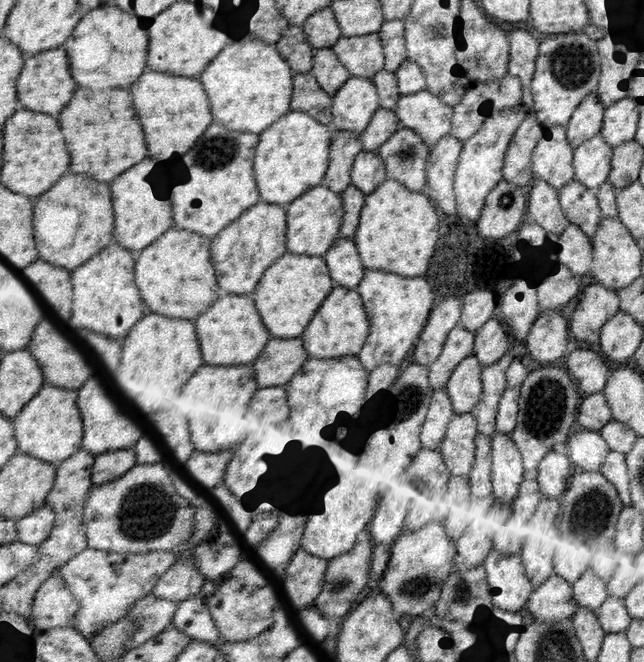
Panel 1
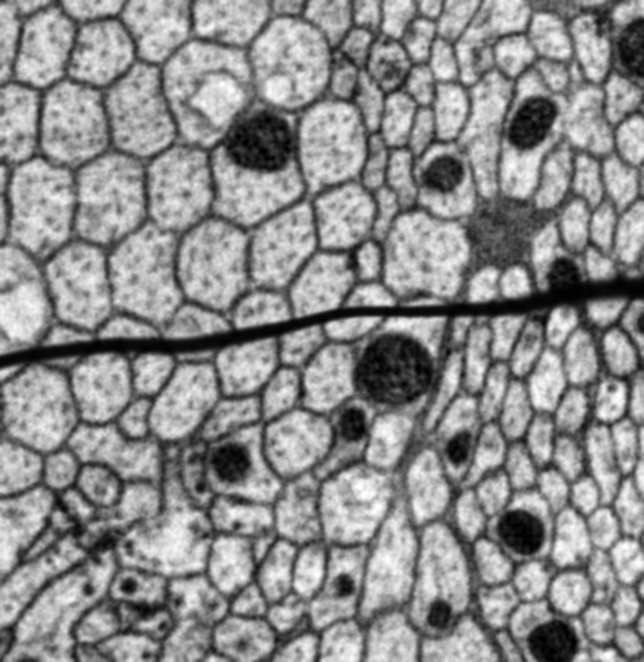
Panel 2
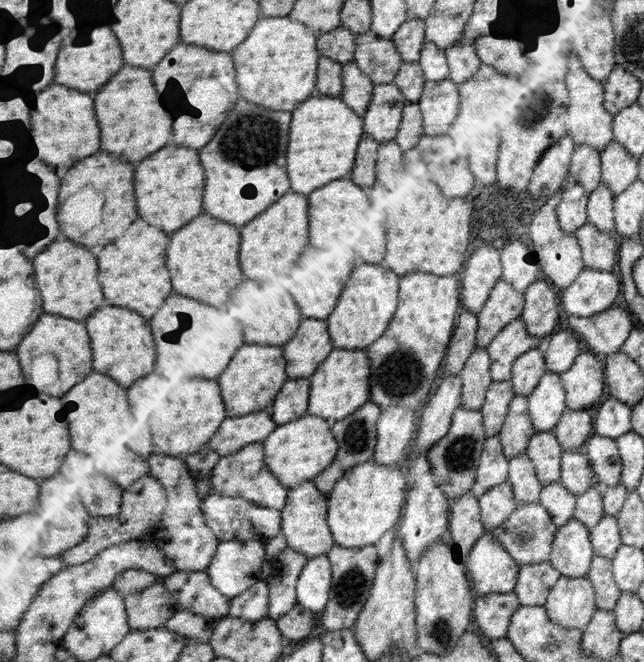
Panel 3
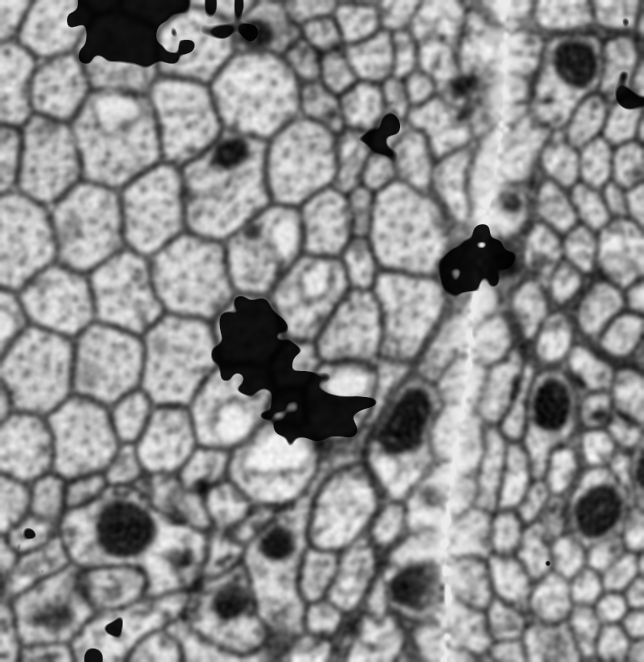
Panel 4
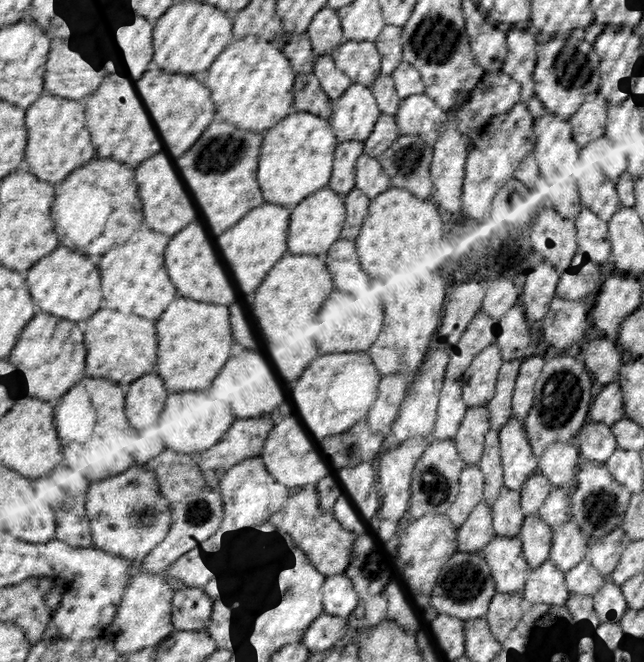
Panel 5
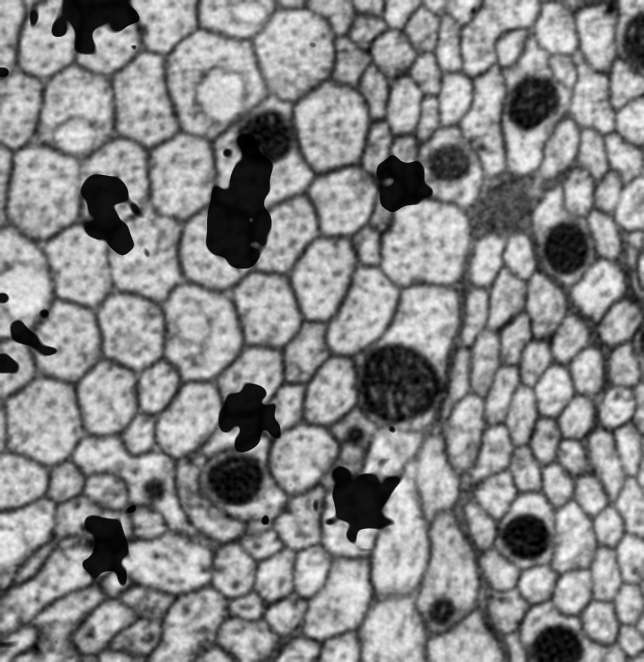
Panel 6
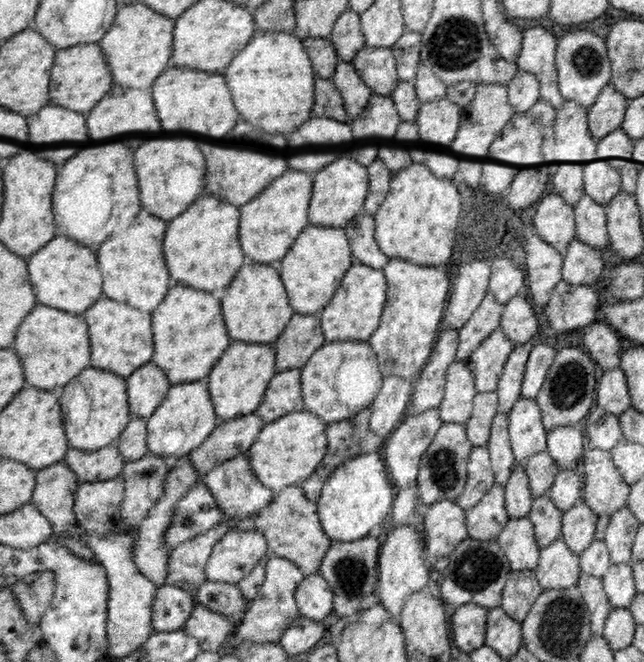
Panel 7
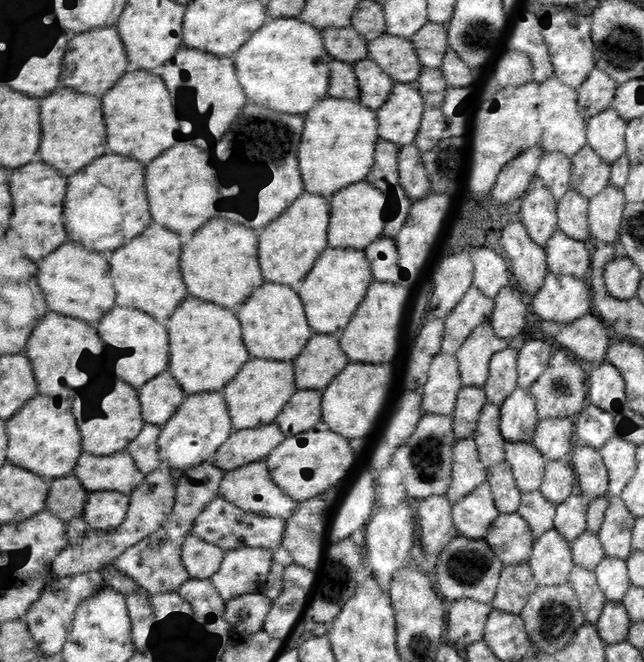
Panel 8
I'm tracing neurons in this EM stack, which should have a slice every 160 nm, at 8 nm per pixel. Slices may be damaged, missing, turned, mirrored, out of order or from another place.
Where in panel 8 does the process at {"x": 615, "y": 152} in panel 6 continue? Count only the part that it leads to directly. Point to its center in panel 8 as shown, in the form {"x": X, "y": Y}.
{"x": 589, "y": 174}

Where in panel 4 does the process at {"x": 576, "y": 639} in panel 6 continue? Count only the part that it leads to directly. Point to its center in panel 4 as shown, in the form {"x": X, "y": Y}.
{"x": 470, "y": 629}

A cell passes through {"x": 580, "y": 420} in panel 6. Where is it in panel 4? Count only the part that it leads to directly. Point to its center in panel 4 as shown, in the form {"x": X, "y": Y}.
{"x": 563, "y": 467}

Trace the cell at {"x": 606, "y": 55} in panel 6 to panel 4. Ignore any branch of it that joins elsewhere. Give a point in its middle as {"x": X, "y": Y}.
{"x": 572, "y": 67}

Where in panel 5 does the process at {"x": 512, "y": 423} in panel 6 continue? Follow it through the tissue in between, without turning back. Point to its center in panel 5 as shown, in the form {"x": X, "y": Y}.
{"x": 493, "y": 463}

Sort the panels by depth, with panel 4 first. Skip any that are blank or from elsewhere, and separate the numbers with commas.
4, 1, 5, 7, 8, 3, 2, 6

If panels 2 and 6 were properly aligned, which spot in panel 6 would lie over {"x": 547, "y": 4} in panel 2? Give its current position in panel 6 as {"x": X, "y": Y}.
{"x": 547, "y": 0}

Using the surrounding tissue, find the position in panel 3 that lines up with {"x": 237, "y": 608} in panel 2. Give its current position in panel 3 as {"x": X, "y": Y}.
{"x": 244, "y": 609}

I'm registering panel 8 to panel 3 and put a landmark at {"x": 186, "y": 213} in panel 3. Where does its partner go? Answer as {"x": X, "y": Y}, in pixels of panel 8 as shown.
{"x": 204, "y": 213}

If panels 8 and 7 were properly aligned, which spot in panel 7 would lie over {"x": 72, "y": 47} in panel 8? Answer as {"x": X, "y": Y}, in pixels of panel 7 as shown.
{"x": 65, "y": 59}

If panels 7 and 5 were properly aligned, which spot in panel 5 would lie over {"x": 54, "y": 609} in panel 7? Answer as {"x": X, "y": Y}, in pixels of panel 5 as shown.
{"x": 65, "y": 608}

